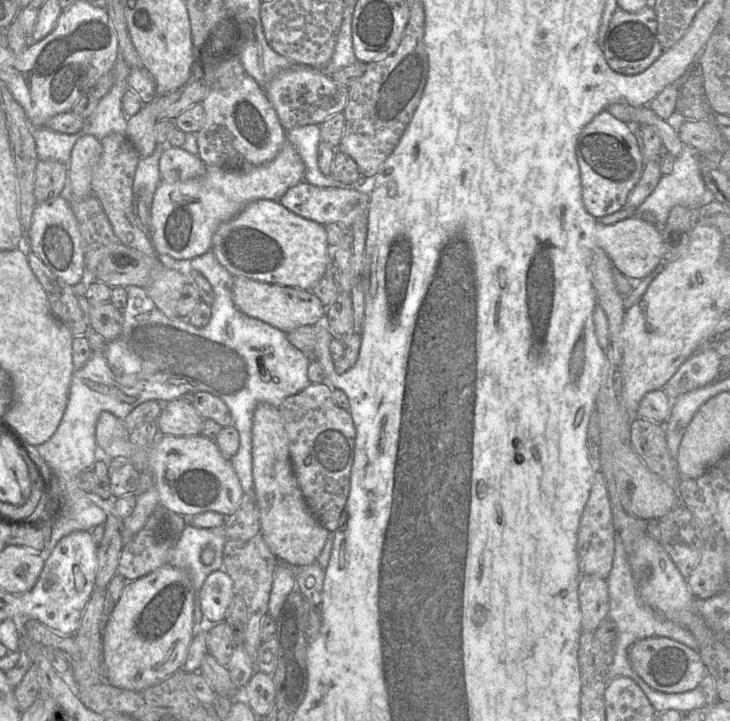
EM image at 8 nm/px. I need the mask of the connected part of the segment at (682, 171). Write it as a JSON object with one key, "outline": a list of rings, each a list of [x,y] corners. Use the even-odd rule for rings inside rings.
{"outline":[[[684,145],[682,152],[675,158],[673,170],[669,175],[663,175],[646,200],[637,208],[622,208],[621,210],[602,217],[599,221],[603,224],[614,224],[616,222],[628,219],[633,216],[639,216],[644,212],[651,212],[657,219],[657,228],[662,232],[664,229],[671,209],[676,206],[685,206],[696,210],[709,197],[709,192],[702,177],[700,168],[701,152],[696,148]]]}

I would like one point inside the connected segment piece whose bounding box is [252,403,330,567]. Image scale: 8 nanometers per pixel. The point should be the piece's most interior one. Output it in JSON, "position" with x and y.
{"position":[292,533]}

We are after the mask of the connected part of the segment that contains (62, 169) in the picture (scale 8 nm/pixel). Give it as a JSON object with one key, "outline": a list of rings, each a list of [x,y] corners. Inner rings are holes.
{"outline":[[[38,160],[34,178],[36,202],[60,196],[67,182],[67,165],[55,160]]]}

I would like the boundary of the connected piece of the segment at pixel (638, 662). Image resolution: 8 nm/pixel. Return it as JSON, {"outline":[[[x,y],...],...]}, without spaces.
{"outline":[[[649,637],[635,642],[628,651],[633,671],[652,689],[682,693],[699,687],[706,669],[696,650],[665,637]]]}

